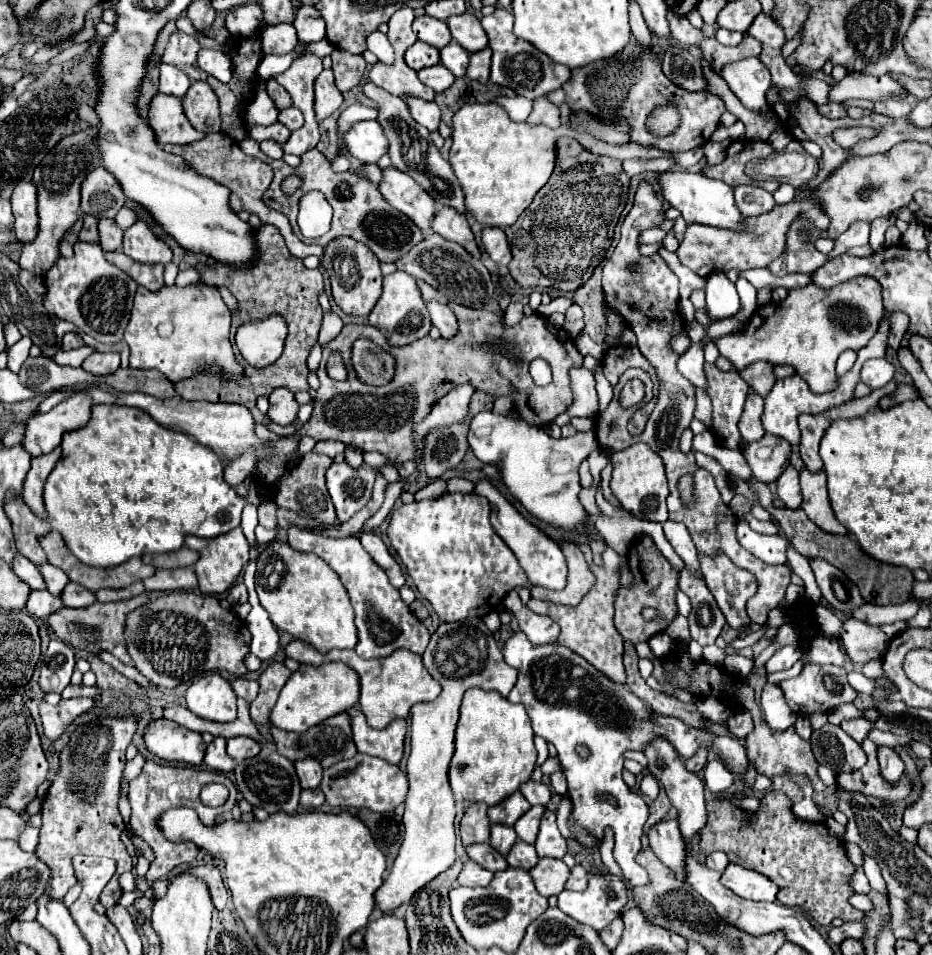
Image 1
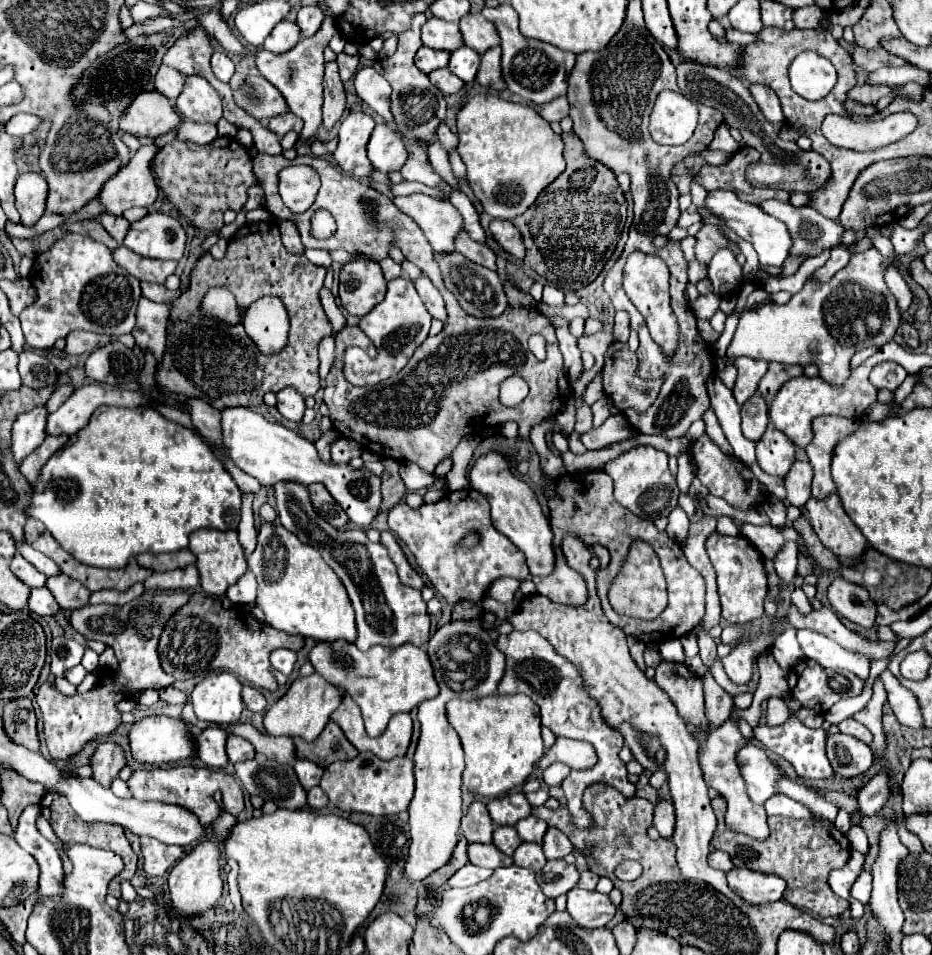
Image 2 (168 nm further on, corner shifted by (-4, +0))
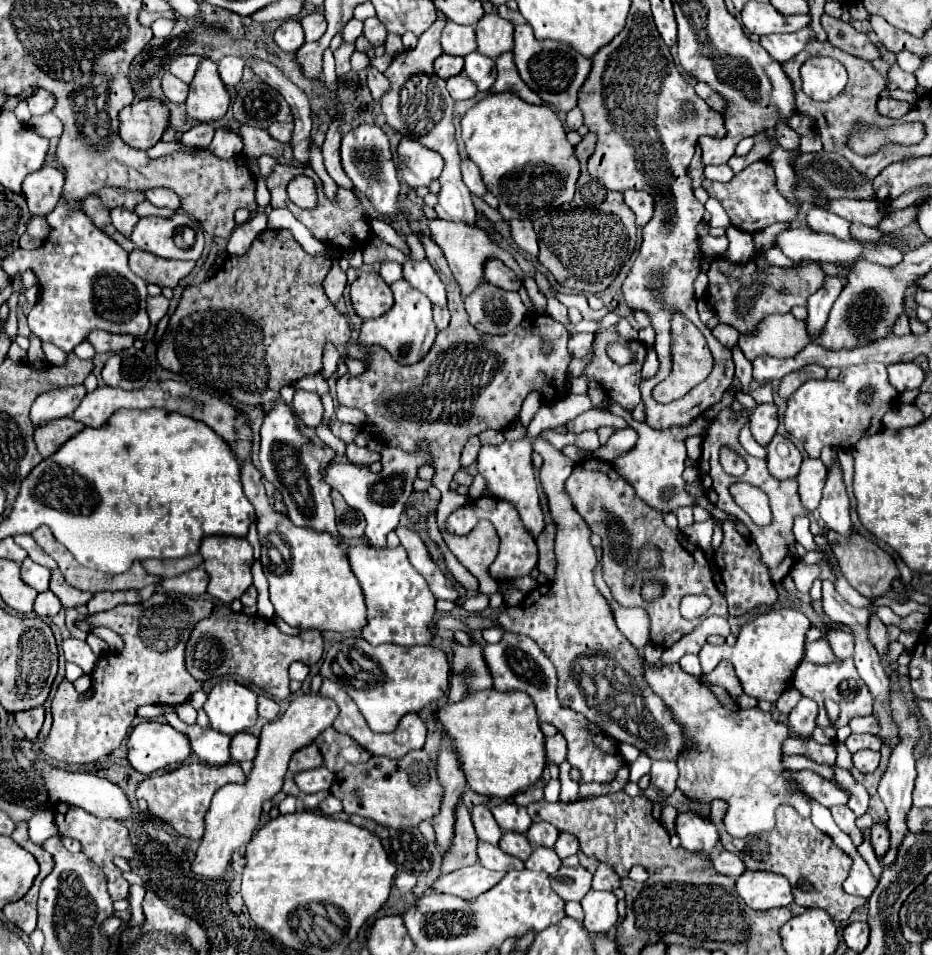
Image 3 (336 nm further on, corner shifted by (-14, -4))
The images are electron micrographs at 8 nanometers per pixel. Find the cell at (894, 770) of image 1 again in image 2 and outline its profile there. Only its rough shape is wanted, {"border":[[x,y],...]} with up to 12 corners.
{"border":[[888,774],[858,794],[860,814],[872,818],[888,800]]}

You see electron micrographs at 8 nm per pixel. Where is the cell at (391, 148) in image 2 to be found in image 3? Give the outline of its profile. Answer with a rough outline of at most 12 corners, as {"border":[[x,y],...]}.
{"border":[[416,140],[396,146],[400,176],[410,188],[442,172],[442,156]]}

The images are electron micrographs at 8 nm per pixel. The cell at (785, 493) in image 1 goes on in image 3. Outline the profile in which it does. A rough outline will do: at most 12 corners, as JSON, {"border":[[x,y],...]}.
{"border":[[818,458],[802,462],[798,494],[814,512],[822,500],[828,468]]}

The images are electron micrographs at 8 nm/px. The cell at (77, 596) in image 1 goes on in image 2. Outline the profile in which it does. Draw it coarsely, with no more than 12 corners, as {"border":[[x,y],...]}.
{"border":[[66,574],[50,576],[46,588],[62,610],[78,610],[90,590]]}

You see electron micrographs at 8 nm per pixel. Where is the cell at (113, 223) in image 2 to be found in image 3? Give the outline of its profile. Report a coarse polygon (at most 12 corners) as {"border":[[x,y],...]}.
{"border":[[114,208],[110,212],[114,228],[130,236],[140,220],[134,212]]}

